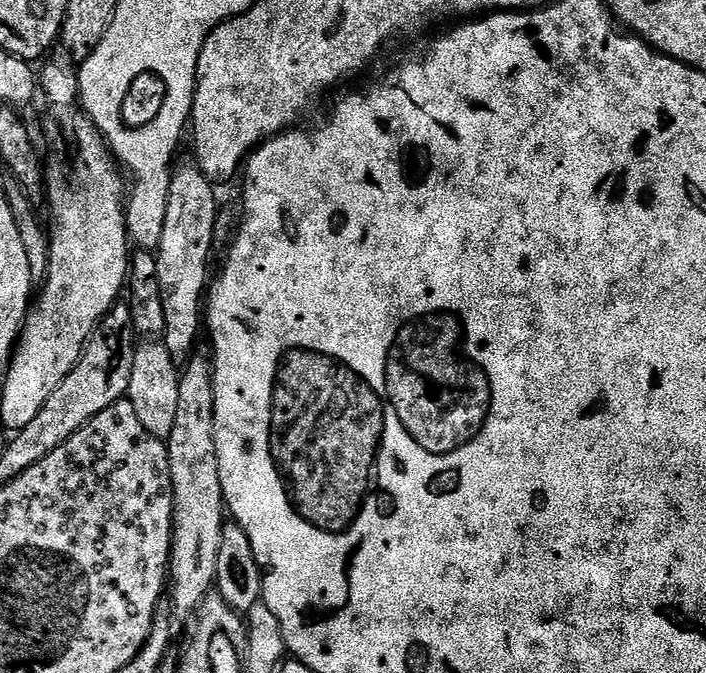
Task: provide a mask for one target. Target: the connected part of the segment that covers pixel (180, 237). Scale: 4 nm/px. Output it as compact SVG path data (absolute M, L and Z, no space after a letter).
M195 163L173 169L161 240L155 251L158 284L164 311L162 343L171 360L182 366L195 353L194 346L204 320L204 297L208 286L208 260L215 247L216 222L220 206L215 185Z

